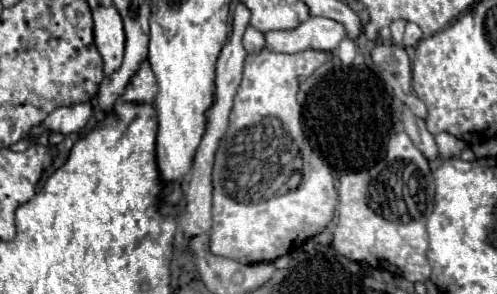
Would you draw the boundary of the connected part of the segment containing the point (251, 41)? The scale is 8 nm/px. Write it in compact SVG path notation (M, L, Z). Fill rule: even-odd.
M248 27L244 33L244 39L242 39L242 45L248 53L260 53L264 49L264 35L258 29Z

